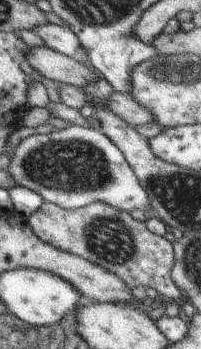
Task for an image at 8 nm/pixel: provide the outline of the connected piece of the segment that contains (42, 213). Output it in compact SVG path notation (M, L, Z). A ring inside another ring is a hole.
M43 201L26 221L40 242L89 260L120 278L126 286L154 288L167 301L180 302L184 298L170 274L174 262L173 243L150 232L144 221L133 219L128 212L100 201L76 209L63 209Z

